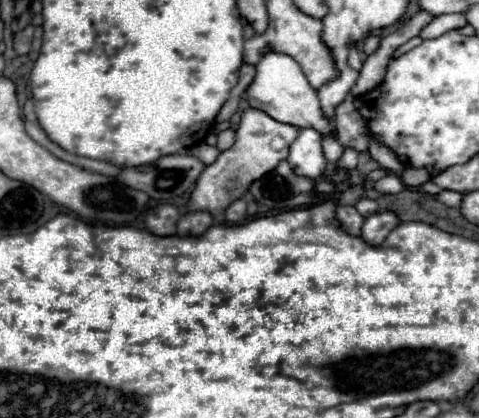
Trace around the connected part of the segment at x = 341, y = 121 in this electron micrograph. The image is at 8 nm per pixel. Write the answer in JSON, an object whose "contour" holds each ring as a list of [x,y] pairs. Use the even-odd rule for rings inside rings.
{"contour":[[[348,95],[346,101],[336,109],[336,117],[334,117],[334,127],[336,127],[336,135],[338,141],[346,147],[356,149],[358,153],[368,151],[370,145],[370,135],[366,133],[366,123],[360,117],[360,113],[354,109],[354,97]]]}

